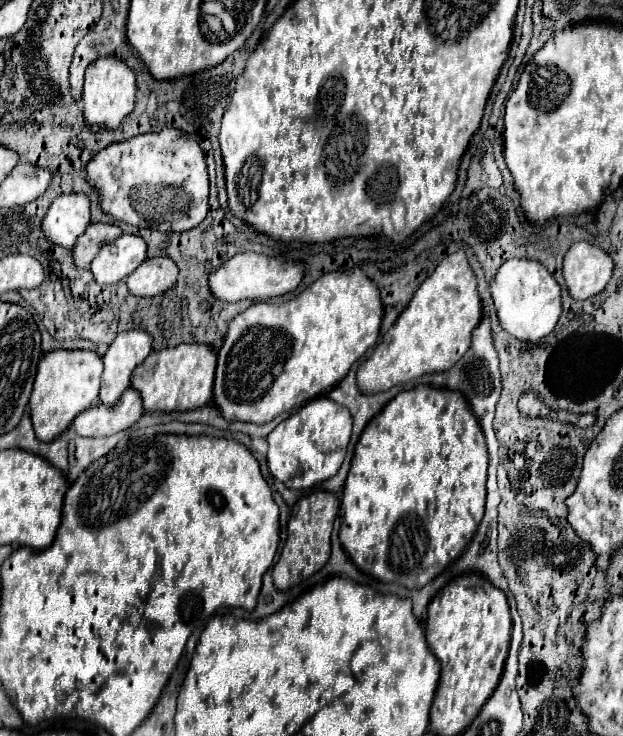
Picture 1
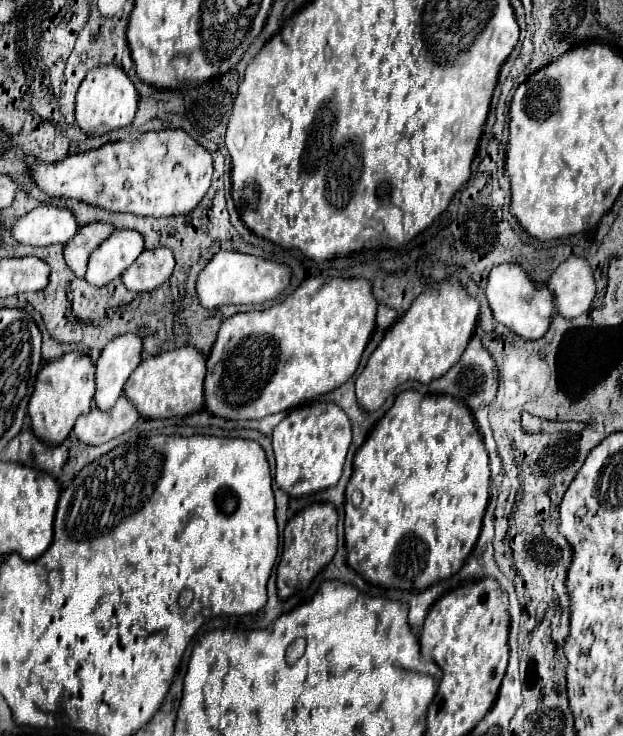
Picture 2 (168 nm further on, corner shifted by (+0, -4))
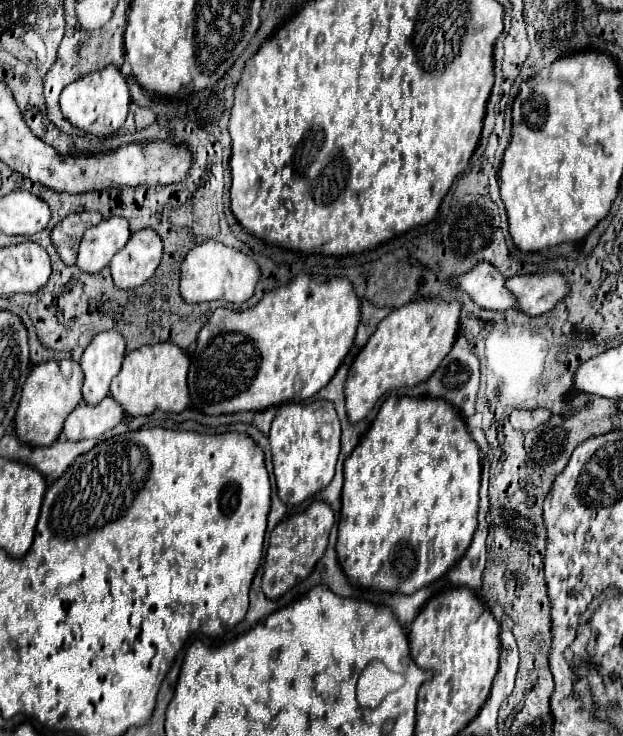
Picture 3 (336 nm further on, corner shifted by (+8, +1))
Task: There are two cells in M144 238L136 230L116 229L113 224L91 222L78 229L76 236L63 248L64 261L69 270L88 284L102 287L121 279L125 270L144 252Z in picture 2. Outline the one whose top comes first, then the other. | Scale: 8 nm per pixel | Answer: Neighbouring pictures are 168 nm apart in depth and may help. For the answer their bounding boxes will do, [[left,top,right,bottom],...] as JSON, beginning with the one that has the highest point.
[[63,222,116,279],[85,229,144,287]]

